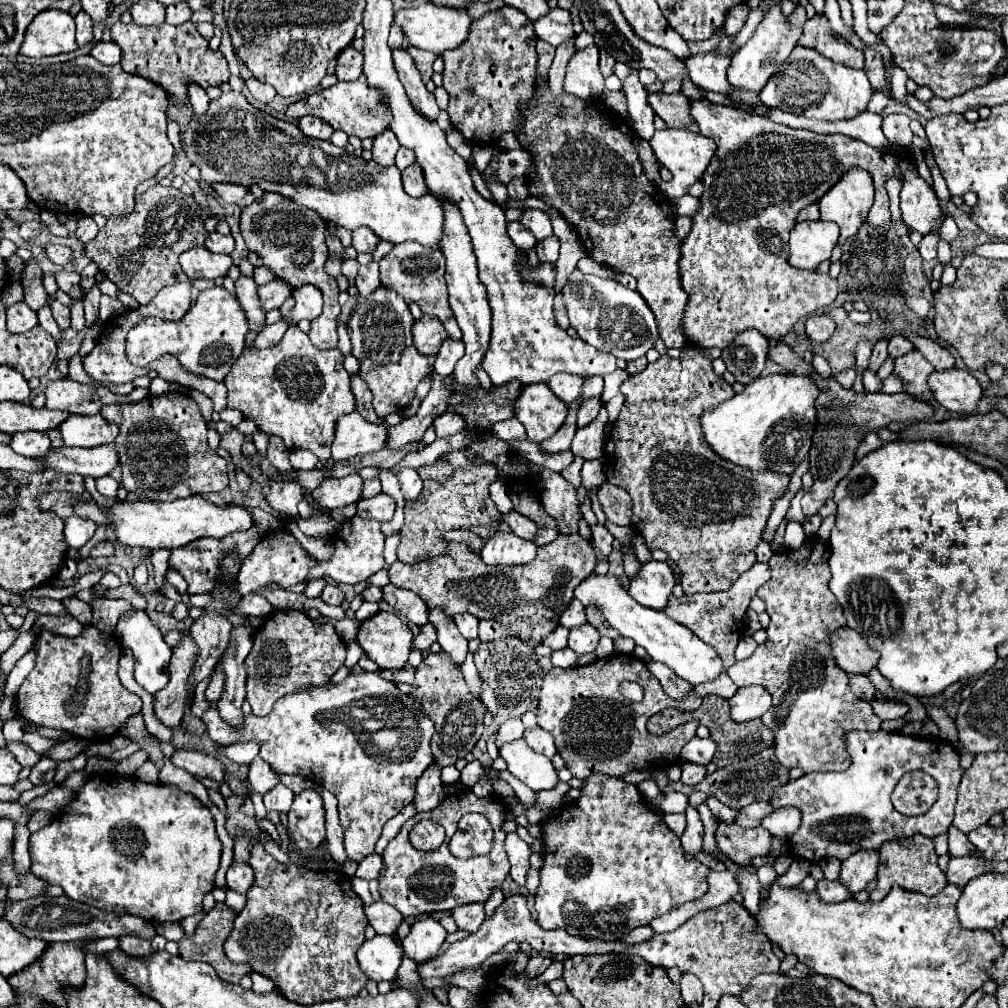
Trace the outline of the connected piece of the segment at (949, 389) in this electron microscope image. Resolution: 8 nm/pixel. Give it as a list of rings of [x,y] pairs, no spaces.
[[[957,367],[947,371],[933,371],[927,377],[927,383],[937,403],[955,413],[975,411],[983,393],[979,381],[969,371]]]

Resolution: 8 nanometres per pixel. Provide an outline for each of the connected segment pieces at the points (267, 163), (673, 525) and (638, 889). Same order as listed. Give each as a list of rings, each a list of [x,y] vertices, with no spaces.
[[[239,91],[223,93],[219,99],[209,101],[209,109],[195,117],[191,115],[189,123],[181,131],[185,155],[193,165],[199,167],[201,179],[209,185],[213,183],[235,183],[243,187],[259,185],[263,191],[279,193],[297,205],[313,209],[323,217],[327,223],[341,225],[349,231],[365,225],[375,231],[377,237],[403,243],[403,241],[417,241],[425,247],[439,247],[443,237],[443,207],[433,195],[425,195],[421,199],[413,199],[403,191],[399,169],[393,167],[379,167],[375,161],[365,161],[363,157],[349,155],[345,149],[335,147],[331,141],[309,139],[305,137],[295,123],[275,119],[273,115],[259,111],[253,107]]]
[[[687,345],[677,359],[663,355],[655,363],[649,363],[645,371],[631,375],[621,385],[621,393],[625,395],[625,405],[605,443],[607,481],[623,487],[631,495],[631,525],[645,537],[647,547],[651,551],[665,551],[679,565],[679,583],[685,595],[727,591],[735,579],[755,563],[755,547],[761,541],[775,499],[787,491],[787,475],[741,469],[707,447],[699,417],[703,411],[731,399],[735,391],[723,377],[715,375],[709,353],[695,345]]]
[[[591,775],[585,779],[585,787],[581,787],[581,797],[573,803],[569,803],[567,807],[561,807],[557,811],[557,815],[549,817],[543,823],[543,833],[545,833],[545,865],[539,871],[539,889],[535,895],[535,909],[537,909],[537,923],[543,929],[567,929],[567,933],[571,933],[573,937],[599,937],[599,941],[619,941],[623,935],[627,935],[631,929],[641,927],[641,925],[649,925],[649,921],[653,917],[659,917],[663,913],[669,913],[671,909],[679,907],[681,903],[687,901],[695,901],[701,899],[709,885],[707,885],[707,873],[711,871],[707,865],[693,861],[691,857],[687,857],[683,853],[681,841],[679,837],[665,825],[663,815],[655,809],[649,807],[649,803],[645,801],[645,797],[639,793],[637,785],[629,785],[625,783],[621,777],[607,777],[607,775]]]

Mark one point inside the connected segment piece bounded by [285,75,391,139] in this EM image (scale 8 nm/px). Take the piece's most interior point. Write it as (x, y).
(353, 107)

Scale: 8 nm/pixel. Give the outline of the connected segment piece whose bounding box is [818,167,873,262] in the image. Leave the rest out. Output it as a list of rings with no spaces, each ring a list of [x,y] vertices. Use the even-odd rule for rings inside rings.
[[[851,167],[839,181],[837,185],[833,185],[821,199],[818,201],[820,210],[820,219],[823,221],[833,221],[840,228],[840,237],[837,245],[832,251],[830,257],[831,262],[837,261],[841,257],[841,244],[848,238],[857,233],[857,229],[861,227],[861,223],[865,221],[871,205],[873,205],[873,181],[871,175],[865,169],[859,167]]]

